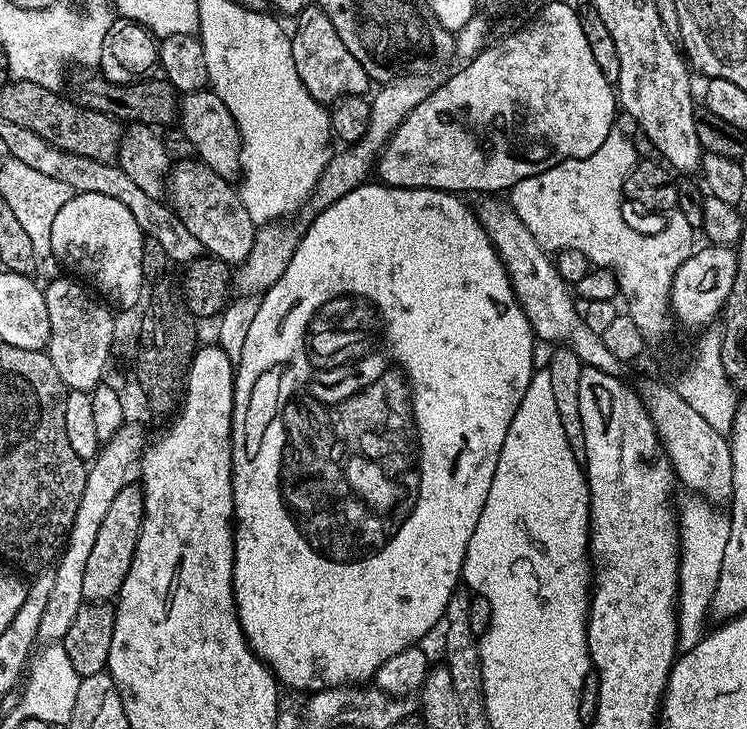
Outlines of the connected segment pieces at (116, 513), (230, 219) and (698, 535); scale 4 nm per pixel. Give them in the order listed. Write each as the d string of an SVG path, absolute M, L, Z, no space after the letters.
M129 482L122 490L118 490L118 495L114 497L106 519L102 521L102 527L98 530L94 550L90 550L90 558L86 558L86 574L82 581L85 601L108 602L119 596L122 582L126 582L126 574L130 574L130 562L134 562L134 550L138 546L138 534L142 530L143 517L143 487Z
M196 158L173 163L166 177L166 196L172 211L186 222L186 230L198 238L207 255L224 260L228 265L239 266L250 254L256 241L257 225L252 223L250 214L246 214L239 191L229 180L214 174L210 166Z
M692 498L678 512L680 530L680 590L676 597L676 647L680 652L694 650L694 646L706 635L704 623L710 620L714 588L718 586L718 574L722 574L722 554L726 554L726 542L730 538L730 519L704 498Z

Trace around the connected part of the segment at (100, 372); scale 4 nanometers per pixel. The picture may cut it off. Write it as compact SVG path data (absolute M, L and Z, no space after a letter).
M60 276L43 285L46 310L50 318L50 338L46 351L50 362L54 362L54 370L58 370L58 378L62 378L65 389L91 393L105 379L104 367L112 356L116 320L112 317L113 309L107 303L97 299L79 279L71 279Z

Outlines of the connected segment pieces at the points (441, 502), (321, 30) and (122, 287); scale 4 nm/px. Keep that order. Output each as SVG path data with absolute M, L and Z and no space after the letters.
M365 182L365 183L362 183L362 184L359 184L359 186L358 186L358 187L356 187L356 188L355 188L355 189L354 189L354 190L350 190L350 191L349 191L349 192L348 192L348 193L346 193L346 194L345 194L345 195L344 195L344 196L343 196L343 197L342 197L342 198L338 198L338 202L334 202L334 203L333 203L333 204L331 204L331 205L330 205L330 206L326 206L326 207L325 207L325 208L321 208L321 209L319 209L319 211L317 211L317 212L316 212L316 213L315 213L315 215L316 215L316 217L314 217L314 218L313 218L313 220L312 220L312 225L310 225L310 226L309 226L309 228L308 228L308 229L307 229L307 228L306 228L306 227L305 227L305 228L304 228L304 229L303 229L303 232L302 232L302 235L301 235L301 237L300 237L300 245L299 245L299 246L297 246L297 248L296 248L296 249L295 249L295 250L294 250L294 254L293 254L293 255L292 255L292 257L291 257L291 258L290 258L290 266L286 266L286 270L285 270L285 271L284 271L284 273L283 273L283 274L282 274L282 278L278 278L278 282L274 282L274 286L270 286L270 287L269 287L269 288L268 288L268 290L267 290L267 292L265 292L265 293L263 293L263 295L261 295L261 296L260 296L260 297L259 297L259 302L260 302L260 305L259 305L259 306L258 306L258 314L254 314L254 323L253 323L253 324L252 324L252 325L250 325L250 331L248 331L248 332L247 332L247 333L246 333L246 343L245 343L245 344L244 344L244 345L243 345L243 346L242 346L242 358L241 358L241 359L240 359L240 360L239 360L239 361L238 361L238 363L237 363L237 364L236 364L236 365L235 365L235 370L236 370L236 389L235 389L235 390L234 390L234 410L233 410L233 411L232 411L232 497L233 497L233 498L234 498L234 506L235 506L235 507L236 507L236 511L235 511L235 513L234 513L234 535L235 535L235 538L236 538L236 541L235 541L235 542L234 542L234 574L233 574L233 575L232 575L232 585L233 585L233 586L234 586L234 598L235 598L235 599L236 599L236 613L237 613L237 614L238 614L238 618L239 618L239 619L240 619L240 625L241 625L241 626L242 626L242 630L243 630L243 631L244 631L244 636L245 636L245 638L246 638L246 639L247 639L247 640L248 640L248 645L250 645L250 647L252 647L252 652L253 652L253 654L255 654L255 655L256 655L256 656L257 656L257 657L258 657L258 659L260 659L260 661L261 661L261 662L263 662L263 663L264 663L264 664L267 664L267 665L268 665L268 669L269 669L269 670L271 670L271 671L272 671L272 675L273 675L273 676L275 676L275 677L276 677L276 679L277 679L277 681L279 681L279 683L280 683L280 684L281 684L281 685L283 685L283 687L284 687L284 688L285 688L285 689L287 689L287 688L286 688L286 687L288 687L288 688L301 688L301 690L302 690L302 691L304 691L304 694L311 694L311 693L313 693L313 692L320 692L320 691L321 691L321 690L322 690L322 689L323 689L323 688L339 688L339 687L341 687L341 686L360 686L360 685L363 685L363 684L364 684L364 683L365 683L365 682L368 682L368 681L371 681L371 680L372 680L372 679L373 679L373 677L375 677L375 675L376 675L376 671L377 671L377 670L378 670L378 666L382 666L382 662L386 662L386 658L392 658L392 657L393 657L393 656L394 656L394 654L398 654L398 653L399 653L399 652L401 652L401 651L402 651L402 650L404 650L404 649L406 649L406 648L410 648L410 647L413 647L413 646L416 646L416 645L419 645L419 644L420 644L420 643L421 643L421 641L420 641L420 639L422 639L422 638L423 638L423 636L424 636L424 635L426 635L426 634L427 634L427 632L428 632L428 631L430 631L430 630L431 630L431 628L432 628L432 627L434 627L434 626L435 626L435 624L436 624L436 627L437 627L437 625L439 625L439 624L440 624L440 623L441 623L441 621L443 621L443 618L444 618L444 611L445 611L445 610L446 610L446 606L447 606L447 605L448 605L448 603L449 603L449 602L450 602L450 598L451 598L451 597L452 597L452 593L453 593L453 592L455 592L455 591L457 591L457 588L458 588L458 581L459 581L459 580L460 580L460 579L461 579L461 576L462 576L462 573L463 573L463 570L464 570L464 559L465 559L465 558L466 558L466 546L470 546L470 534L474 534L474 526L478 526L478 514L482 514L482 506L483 506L483 505L484 505L484 503L485 503L485 502L486 502L486 494L490 494L490 482L494 482L494 470L495 470L495 469L496 469L496 467L497 467L497 466L498 466L498 454L499 454L499 453L500 453L500 451L501 451L501 450L502 450L502 442L506 442L506 430L510 430L510 422L511 422L511 421L512 421L512 419L513 419L513 418L514 418L514 414L515 414L515 413L516 413L516 411L517 411L517 410L518 410L518 406L519 406L519 405L520 405L520 403L521 403L521 402L522 402L522 394L526 394L526 386L530 386L530 382L531 382L531 381L532 381L532 373L533 373L533 371L534 371L534 365L532 365L532 359L534 359L534 358L535 358L535 356L536 356L536 344L537 344L537 341L536 341L536 340L535 340L535 339L534 339L534 333L533 333L533 331L532 331L532 327L531 327L531 326L530 326L530 322L529 322L529 321L528 321L528 319L527 319L527 318L526 318L526 314L525 314L525 313L524 313L524 311L523 311L523 310L522 310L522 306L521 306L521 305L520 305L520 304L519 304L519 302L517 302L517 300L516 300L516 295L515 295L515 294L514 294L514 290L513 290L513 289L512 289L512 283L511 283L511 282L510 282L510 278L509 278L509 277L508 277L508 272L507 272L507 270L506 270L506 269L505 269L505 268L504 268L504 263L503 263L503 262L501 262L501 260L500 260L500 256L499 256L499 254L498 254L498 253L497 253L497 252L496 252L496 248L495 248L495 246L494 246L494 245L493 245L493 244L492 244L492 243L491 243L491 242L490 242L490 238L489 238L489 237L488 237L488 235L487 235L487 234L486 234L486 230L485 230L485 229L484 229L484 227L483 227L483 226L482 226L482 222L481 222L481 221L480 221L480 219L478 219L478 218L477 218L477 217L476 217L476 213L475 213L475 211L474 211L474 208L473 208L473 205L472 205L472 204L471 204L471 203L470 203L470 204L469 204L469 205L468 205L468 204L463 204L463 202L462 202L462 201L460 201L460 200L463 200L463 199L461 199L461 197L460 197L460 196L459 196L459 195L457 195L457 193L455 193L455 192L439 192L439 190L437 190L437 188L392 188L392 187L390 187L390 185L388 185L388 184L382 184L382 183L379 183L379 182Z
M306 6L298 17L300 25L296 33L291 33L294 66L298 70L298 78L302 78L302 86L318 103L325 106L341 100L344 96L363 96L369 90L370 79L357 58L346 50L345 43L338 38L334 25L321 8Z
M93 192L72 195L70 202L58 210L54 226L50 226L50 250L54 260L73 268L77 272L73 273L81 281L87 282L105 301L113 305L138 303L140 291L146 288L142 274L144 238L144 231L138 222L134 222L134 214L130 214L122 202L106 198L106 194Z

